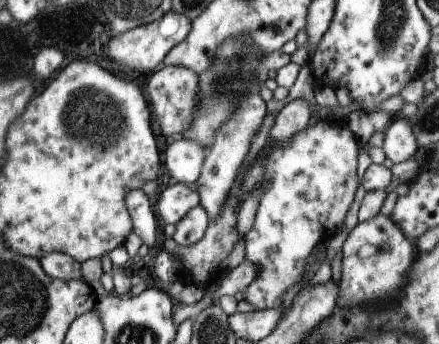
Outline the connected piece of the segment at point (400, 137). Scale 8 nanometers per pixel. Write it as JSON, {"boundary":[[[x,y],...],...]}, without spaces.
{"boundary":[[[401,115],[393,117],[385,128],[382,148],[394,164],[415,156],[418,151],[417,139],[408,118]]]}

